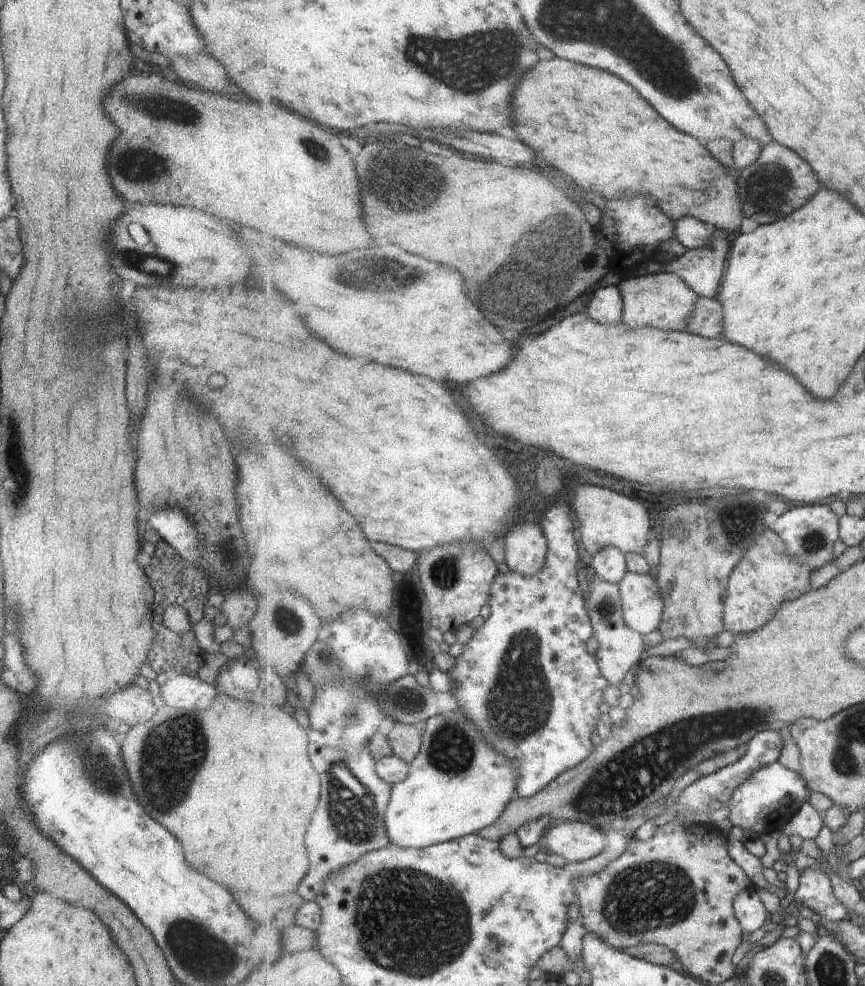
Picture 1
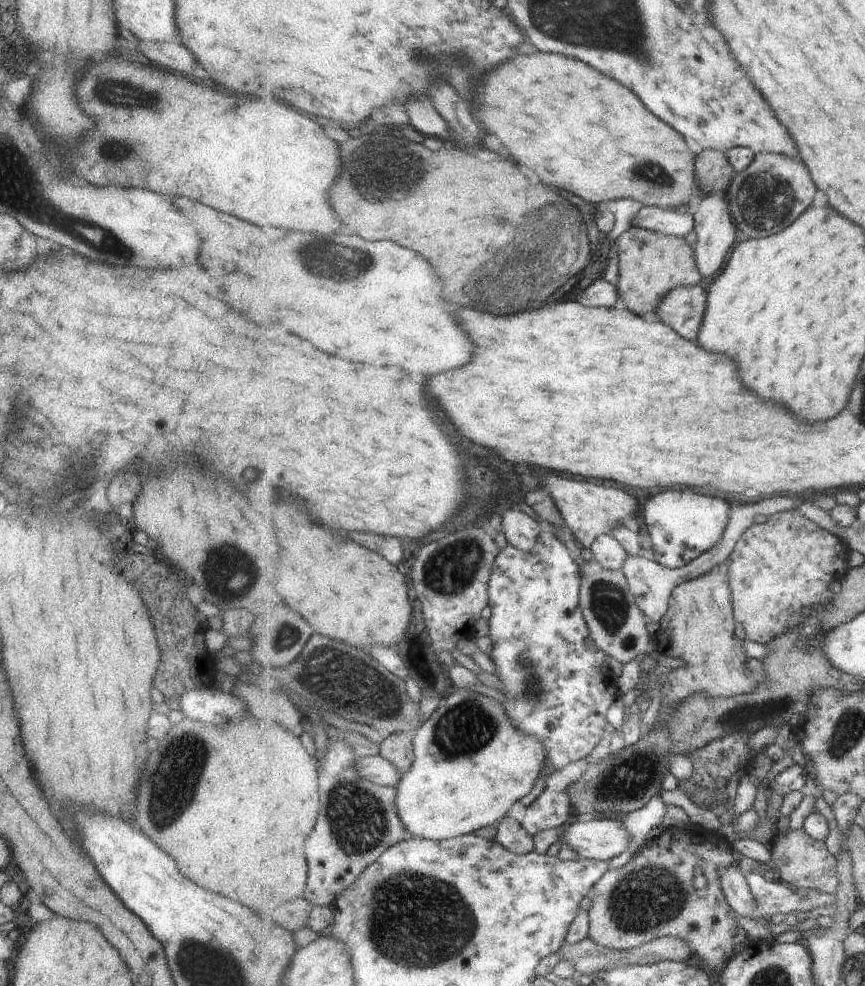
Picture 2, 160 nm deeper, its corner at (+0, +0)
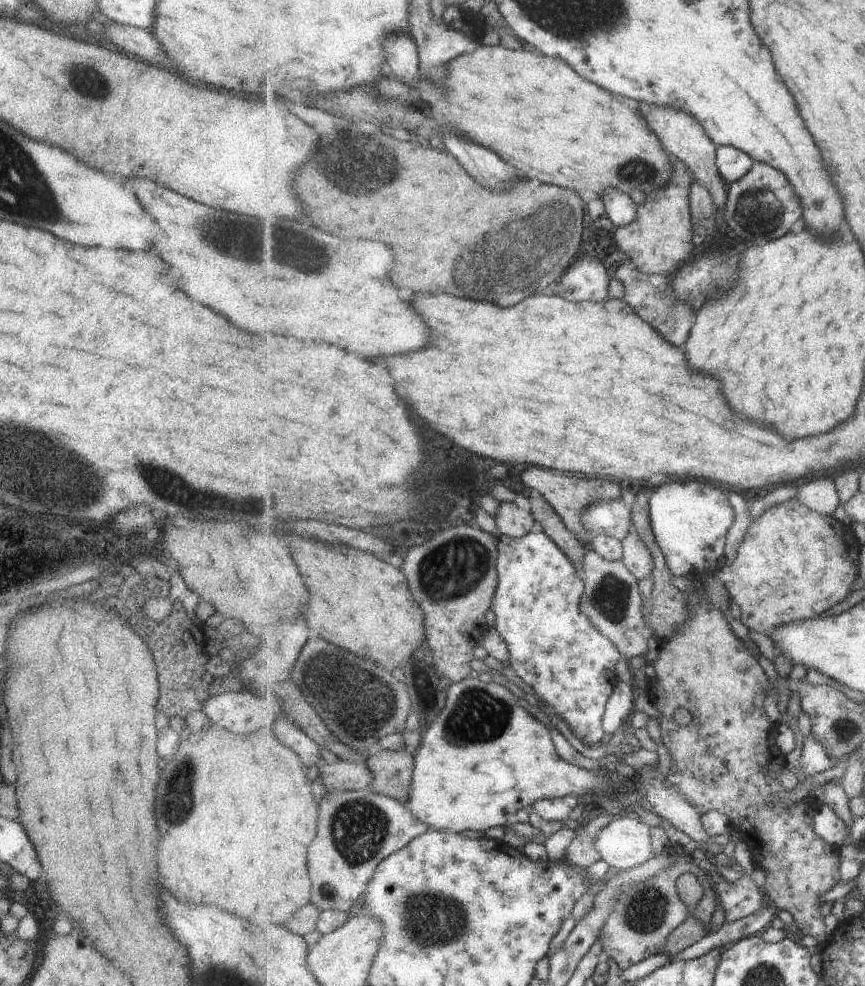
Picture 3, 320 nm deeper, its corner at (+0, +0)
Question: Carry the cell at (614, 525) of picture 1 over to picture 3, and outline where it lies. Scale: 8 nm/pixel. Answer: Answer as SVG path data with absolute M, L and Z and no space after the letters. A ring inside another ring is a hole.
M529 468L523 472L523 482L525 486L537 490L541 496L559 513L559 516L565 521L565 524L569 527L570 531L573 531L581 542L589 545L592 539L590 533L588 533L582 522L580 516L582 515L583 509L598 500L609 500L616 499L622 496L623 489L617 482L607 480L607 478L595 476L595 477L584 477L579 476L565 476L565 474L559 474L547 470L547 468Z

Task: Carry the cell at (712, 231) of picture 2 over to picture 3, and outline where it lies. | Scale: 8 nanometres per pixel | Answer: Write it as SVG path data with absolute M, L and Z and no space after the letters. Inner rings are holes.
M647 103L641 105L641 116L646 120L648 128L652 129L652 132L659 137L664 149L671 156L685 162L692 170L695 180L700 180L702 184L706 185L715 201L716 209L725 206L728 201L728 192L725 192L726 182L717 168L716 152L718 151L718 146L709 138L703 125L700 125L700 122L696 121L696 118L686 110L678 109L677 107L662 107L648 105Z

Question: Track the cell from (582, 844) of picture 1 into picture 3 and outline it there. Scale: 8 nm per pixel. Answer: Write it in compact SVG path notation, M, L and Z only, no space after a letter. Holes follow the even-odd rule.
M628 813L621 818L616 816L613 822L602 832L596 845L603 860L617 871L626 871L641 866L654 857L651 827Z

